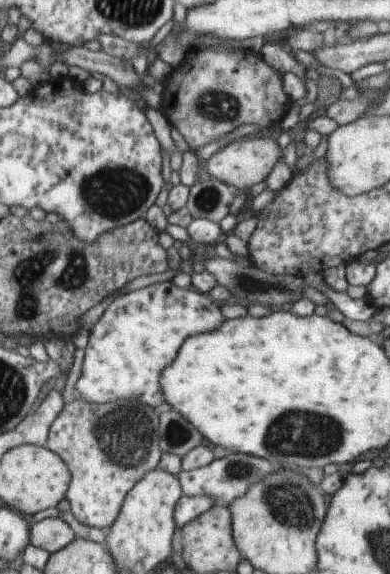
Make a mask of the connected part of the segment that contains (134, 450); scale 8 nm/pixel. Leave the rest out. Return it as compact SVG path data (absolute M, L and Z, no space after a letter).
M76 397L65 404L51 424L46 447L65 459L69 467L73 467L73 487L69 487L68 500L71 512L81 523L100 530L113 525L129 490L137 485L145 473L157 469L161 459L159 434L159 415L153 411L153 407L140 401L115 400L96 404Z

